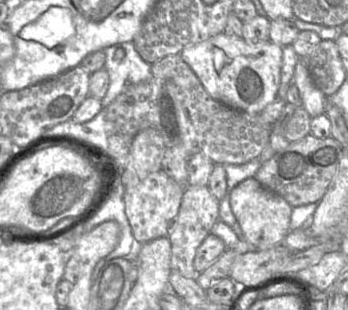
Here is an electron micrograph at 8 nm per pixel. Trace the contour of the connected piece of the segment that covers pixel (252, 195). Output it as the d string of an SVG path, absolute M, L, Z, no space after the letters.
M254 177L245 179L230 192L230 207L243 232L245 242L258 250L283 243L290 231L292 206L280 195L262 186Z

